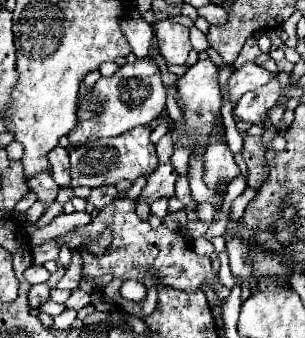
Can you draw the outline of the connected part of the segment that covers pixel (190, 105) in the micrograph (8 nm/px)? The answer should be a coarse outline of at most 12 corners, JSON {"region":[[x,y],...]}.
{"region":[[197,61],[179,77],[183,123],[173,129],[179,175],[203,153],[223,97],[219,67]]}

